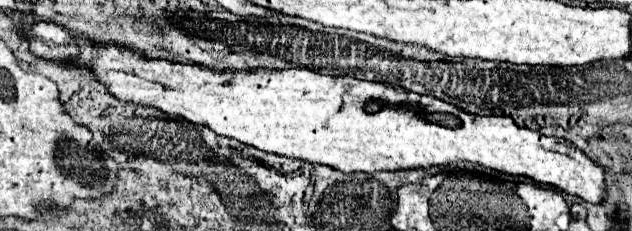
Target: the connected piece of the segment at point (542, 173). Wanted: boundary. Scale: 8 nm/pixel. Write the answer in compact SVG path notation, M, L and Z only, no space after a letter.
M39 20L29 32L29 50L37 58L67 64L69 68L89 70L105 90L121 102L157 108L167 116L183 118L197 126L207 126L219 136L235 138L257 150L305 160L311 164L325 164L341 172L379 172L379 170L407 170L449 166L457 162L471 162L511 176L527 176L539 184L551 184L567 194L579 196L587 202L599 202L605 194L603 170L587 158L585 152L567 140L547 138L537 130L521 128L507 116L475 116L439 98L411 92L403 86L357 80L351 76L323 76L307 68L289 70L211 70L199 64L171 62L165 58L147 58L141 52L95 42L89 36L75 36L61 24Z

